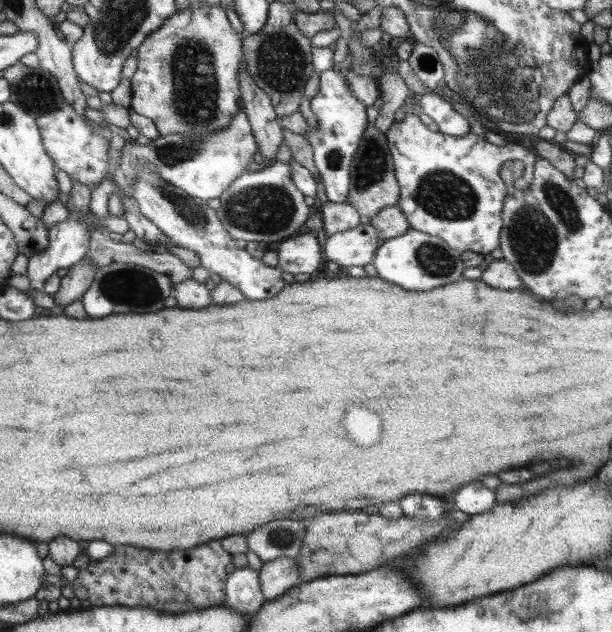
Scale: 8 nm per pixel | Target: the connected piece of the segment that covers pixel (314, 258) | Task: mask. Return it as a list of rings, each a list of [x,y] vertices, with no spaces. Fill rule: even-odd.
[[[303,230],[300,234],[273,246],[278,254],[278,267],[291,274],[311,274],[322,264],[323,252],[317,238]]]

